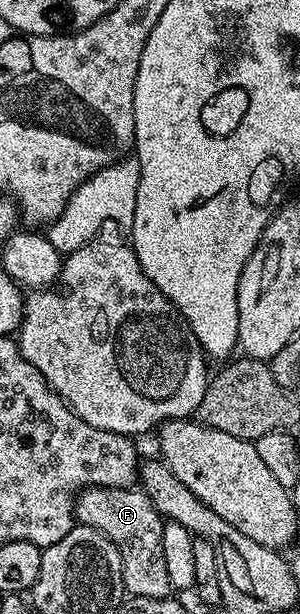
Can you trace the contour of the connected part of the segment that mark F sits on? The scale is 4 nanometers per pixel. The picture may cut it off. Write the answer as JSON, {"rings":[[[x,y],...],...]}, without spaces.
{"rings":[[[88,486],[80,490],[75,499],[75,516],[80,523],[92,526],[110,538],[113,545],[118,546],[123,561],[123,588],[128,595],[137,598],[166,598],[172,593],[169,584],[169,572],[165,572],[165,552],[161,548],[161,532],[165,521],[157,512],[153,500],[142,488],[125,486]]]}

